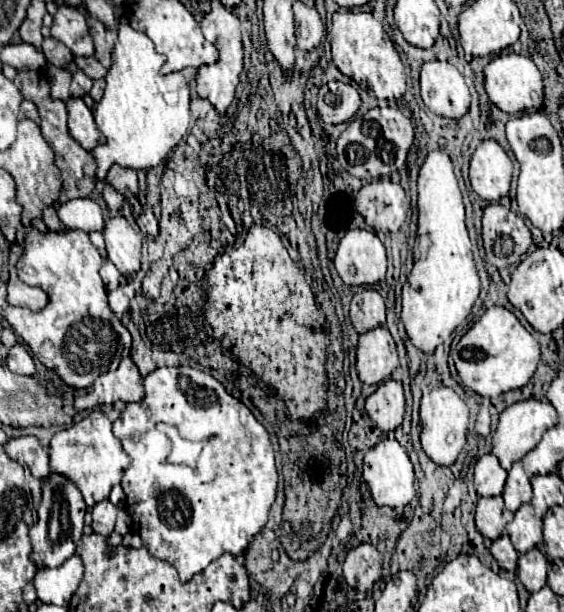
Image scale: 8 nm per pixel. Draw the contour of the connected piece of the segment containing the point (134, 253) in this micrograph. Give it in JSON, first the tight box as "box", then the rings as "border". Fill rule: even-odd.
{"box":[104,216,142,276],"border":[[[112,216],[106,222],[104,228],[104,240],[106,240],[106,250],[108,258],[116,264],[116,268],[124,274],[130,276],[140,270],[140,260],[142,260],[142,238],[138,230],[128,224],[124,216]]]}

